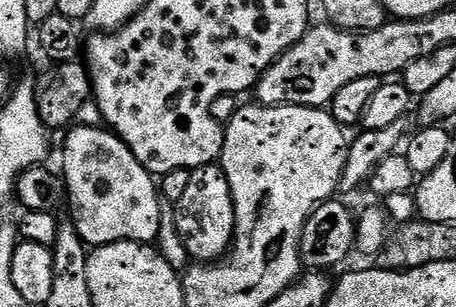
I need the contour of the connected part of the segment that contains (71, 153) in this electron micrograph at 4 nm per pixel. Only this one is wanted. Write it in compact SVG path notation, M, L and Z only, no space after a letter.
M76 126L68 134L64 140L62 171L66 208L84 243L99 246L133 240L136 244L151 245L160 232L162 205L152 173L140 165L120 137L107 127Z

